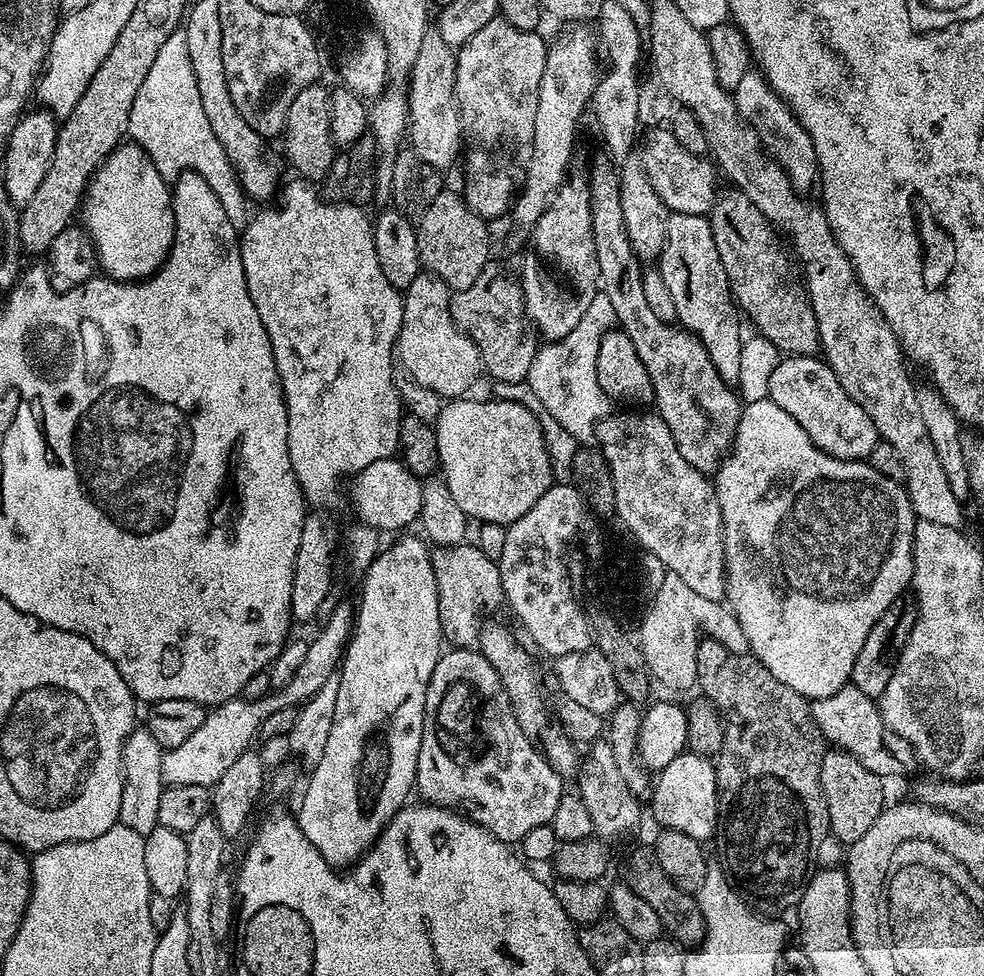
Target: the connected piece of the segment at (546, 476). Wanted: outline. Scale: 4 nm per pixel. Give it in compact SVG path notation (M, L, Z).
M452 398L441 407L434 427L442 479L473 521L513 524L554 483L539 418L518 401Z

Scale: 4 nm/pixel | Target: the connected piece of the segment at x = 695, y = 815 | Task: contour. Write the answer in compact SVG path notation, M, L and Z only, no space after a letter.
M687 750L681 752L674 762L670 762L670 766L655 777L651 800L652 816L660 823L661 829L680 830L701 842L711 841L715 837L720 797L716 791L716 766L709 757Z

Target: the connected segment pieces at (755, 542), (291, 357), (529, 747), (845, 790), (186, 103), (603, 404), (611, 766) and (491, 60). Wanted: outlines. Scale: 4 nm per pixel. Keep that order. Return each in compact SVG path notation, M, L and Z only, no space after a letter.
M767 398L752 400L749 404L747 401L743 405L740 421L738 422L738 430L736 431L735 438L732 440L732 447L729 448L728 455L720 463L719 470L714 473L714 483L716 485L716 493L718 494L718 506L722 510L726 600L731 607L732 613L738 618L738 626L742 626L742 634L746 634L749 653L755 656L759 664L766 666L766 670L770 670L770 674L774 674L774 678L778 678L778 682L786 682L786 686L790 686L790 690L798 690L798 694L802 694L809 701L830 698L830 694L838 694L838 690L842 690L851 681L852 671L854 670L854 658L858 658L858 650L862 650L862 642L866 642L866 634L870 634L874 622L878 622L878 618L882 618L882 614L886 614L888 607L900 596L905 595L906 589L911 585L912 567L914 567L912 551L914 550L914 530L916 529L917 518L914 506L910 506L907 488L904 487L901 481L891 480L886 474L874 470L872 464L863 460L839 460L830 454L826 454L818 446L814 446L814 442L810 442L810 434L806 434L806 430L802 430L802 426L798 426L798 422L794 422L794 418L790 418L790 414L786 414L786 410L782 410L782 406L778 406L773 400Z
M292 178L292 181L287 184L288 181L283 185L282 195L279 197L280 205L277 208L261 207L264 209L245 228L243 225L239 233L240 253L248 293L258 310L258 318L262 318L262 326L266 326L278 378L284 391L284 401L288 411L288 453L292 469L297 482L300 483L300 489L304 492L305 501L311 507L312 504L316 507L313 509L324 510L320 508L332 508L340 500L340 476L352 478L372 462L397 455L400 446L402 405L398 390L392 381L392 369L396 339L402 326L404 297L401 289L390 286L390 282L386 282L386 274L382 274L382 266L378 266L378 250L372 241L372 220L364 213L367 211L361 205L333 204L322 198L317 189L316 193L312 189L315 187L303 178Z
M449 647L441 655L440 661L434 666L434 674L430 674L430 686L426 690L422 742L418 750L418 766L416 767L416 782L414 785L418 796L420 792L419 799L430 804L436 804L440 808L450 808L454 812L459 812L478 826L482 826L486 831L492 832L494 838L498 838L503 844L516 846L519 845L522 838L526 838L526 834L530 834L530 830L534 830L537 826L542 826L543 824L552 823L554 810L558 810L560 799L566 794L566 788L564 788L563 783L565 784L565 781L560 773L553 770L548 759L544 757L544 753L525 734L522 726L518 726L518 718L514 714L512 703L506 694L506 686L502 686L502 678L498 678L498 670L494 670L494 666L490 666L490 662L486 662L484 655L475 647Z
M825 751L820 785L828 811L828 827L831 835L836 835L844 846L851 846L855 840L862 838L862 834L866 834L866 830L874 826L874 822L884 811L884 784L885 781L881 777L866 770L866 766L862 766L862 762L858 762L858 758L854 758L849 752Z
M178 30L166 38L150 74L142 81L138 98L130 106L130 122L127 135L149 156L162 178L175 181L181 172L197 172L210 185L210 190L218 194L218 202L226 209L226 214L240 218L246 205L246 197L236 171L232 168L222 142L210 130L206 110L202 110L202 94L198 94L198 82L194 82L194 66L190 66L190 54L186 50L186 34Z
M599 291L586 309L586 314L582 314L578 326L574 326L566 338L545 343L537 351L534 362L530 362L527 384L538 396L546 414L550 414L567 433L572 434L580 446L596 444L596 426L610 415L610 399L599 385L596 359L599 344L613 324L610 298Z
M606 738L595 740L589 748L576 774L576 779L578 778L576 790L590 814L593 833L599 839L611 840L610 838L628 834L639 826L642 814L639 806L641 803L623 781L614 759L613 747L608 740Z
M502 18L486 22L474 38L465 42L456 53L456 101L460 107L460 123L466 133L466 140L472 143L468 152L468 181L462 187L464 201L480 216L491 218L509 211L514 200L512 180L500 168L512 164L511 148L515 144L531 145L534 134L534 118L538 114L538 82L542 82L542 70L546 62L546 40L539 31L527 32L510 26Z

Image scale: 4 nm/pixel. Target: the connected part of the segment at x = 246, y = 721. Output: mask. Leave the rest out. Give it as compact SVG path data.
M338 605L329 614L324 629L316 637L311 637L306 658L302 658L294 678L286 682L286 686L277 688L257 700L237 698L215 705L205 715L202 726L198 726L198 730L194 730L194 734L190 734L190 738L186 738L182 746L174 746L165 751L162 758L162 778L165 785L189 784L211 789L217 784L222 774L230 770L232 763L238 762L238 758L242 758L242 754L253 747L252 739L255 741L259 737L260 723L266 717L275 714L277 710L299 709L300 705L305 704L311 696L318 694L318 686L322 686L322 682L326 682L326 678L333 675L343 661L344 649L352 638L353 627L353 605Z

